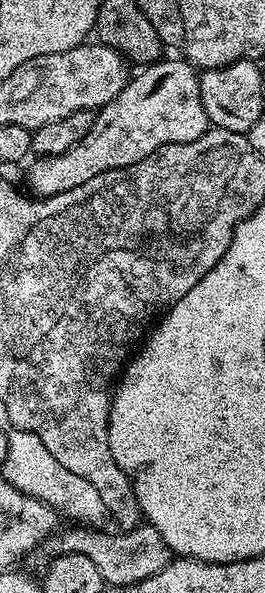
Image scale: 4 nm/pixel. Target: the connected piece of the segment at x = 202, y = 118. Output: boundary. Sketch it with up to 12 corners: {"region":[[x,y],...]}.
{"region":[[163,58],[72,149],[35,158],[50,199],[208,129],[199,72]]}

